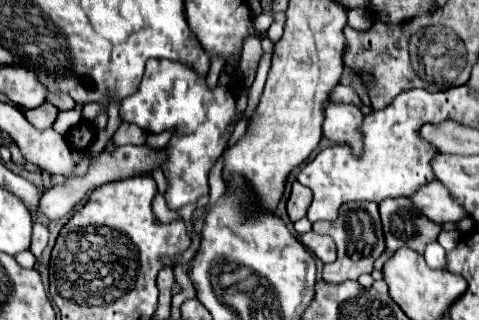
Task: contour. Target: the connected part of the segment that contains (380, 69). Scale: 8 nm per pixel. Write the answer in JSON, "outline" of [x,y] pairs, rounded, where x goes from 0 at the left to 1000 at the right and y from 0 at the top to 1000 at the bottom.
{"outline":[[[860,56],[860,63],[843,69],[843,75],[818,75],[818,81],[806,81],[806,75],[797,75],[789,63],[777,81],[777,94],[768,94],[768,100],[743,100],[731,81],[718,94],[722,125],[727,125],[718,194],[739,225],[777,231],[781,256],[768,269],[768,300],[772,300],[772,319],[777,319],[781,344],[806,338],[835,288],[856,281],[856,275],[885,275],[894,288],[914,288],[914,269],[894,263],[881,244],[873,244],[873,231],[864,225],[864,213],[856,200],[852,138],[856,138],[856,113],[868,94],[877,94],[877,63],[881,56]]]}

